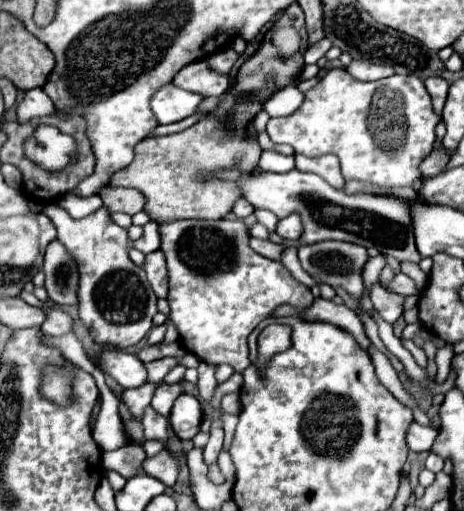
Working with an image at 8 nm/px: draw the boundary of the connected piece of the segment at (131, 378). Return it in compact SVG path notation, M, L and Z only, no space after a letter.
M103 351L97 359L97 363L123 387L123 389L133 389L141 387L147 381L147 369L139 361L137 355L125 353L125 351Z

